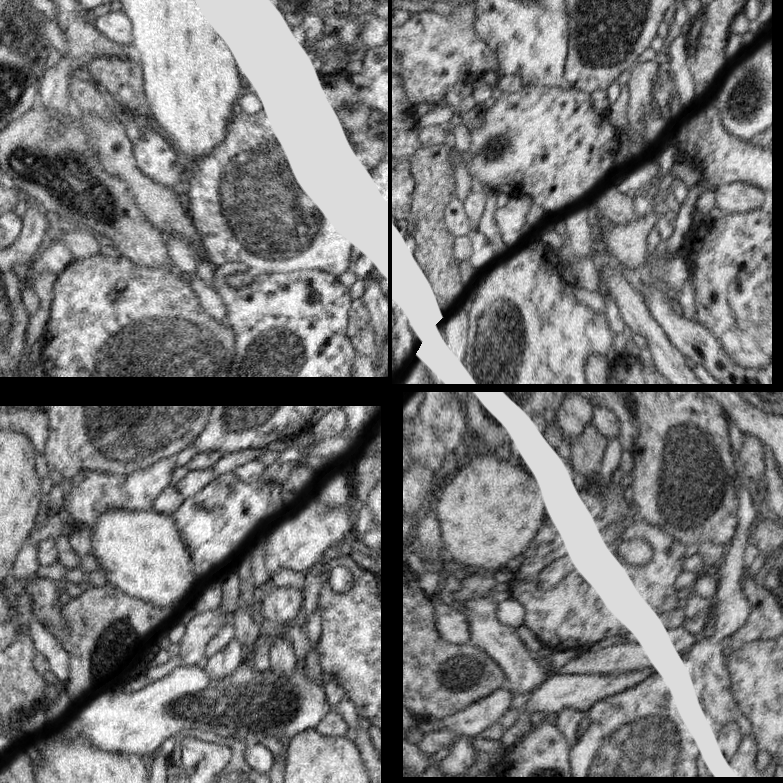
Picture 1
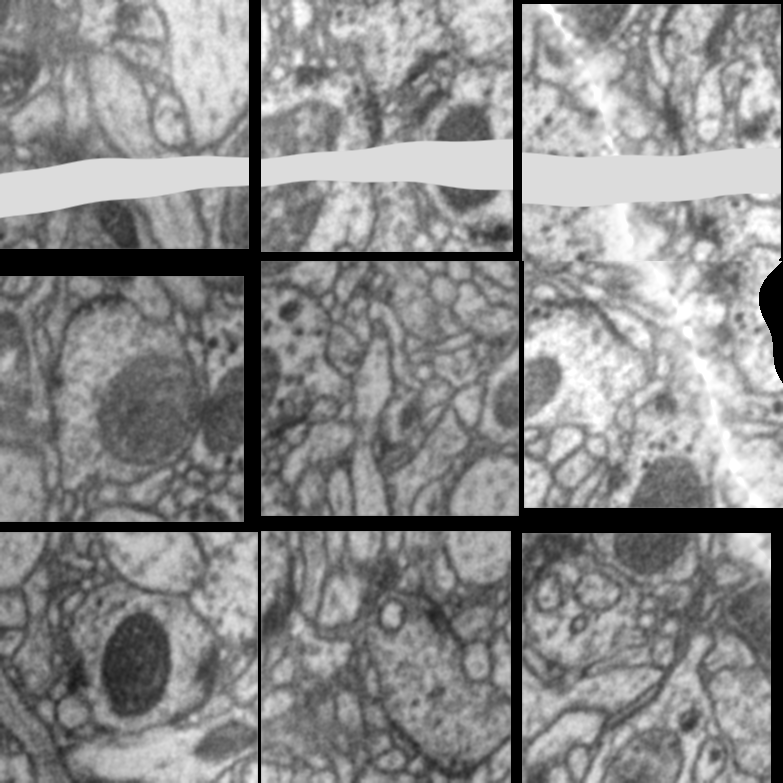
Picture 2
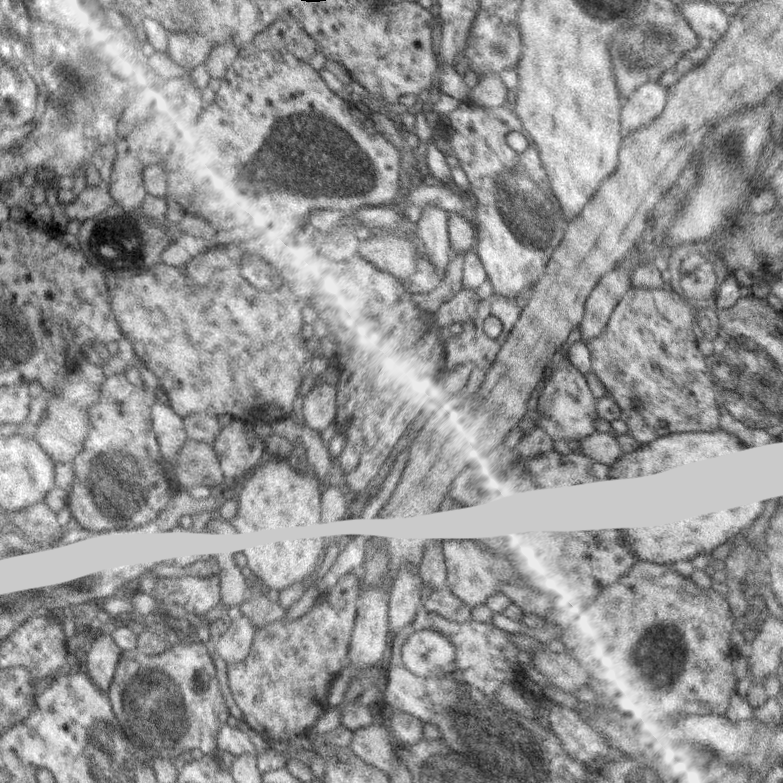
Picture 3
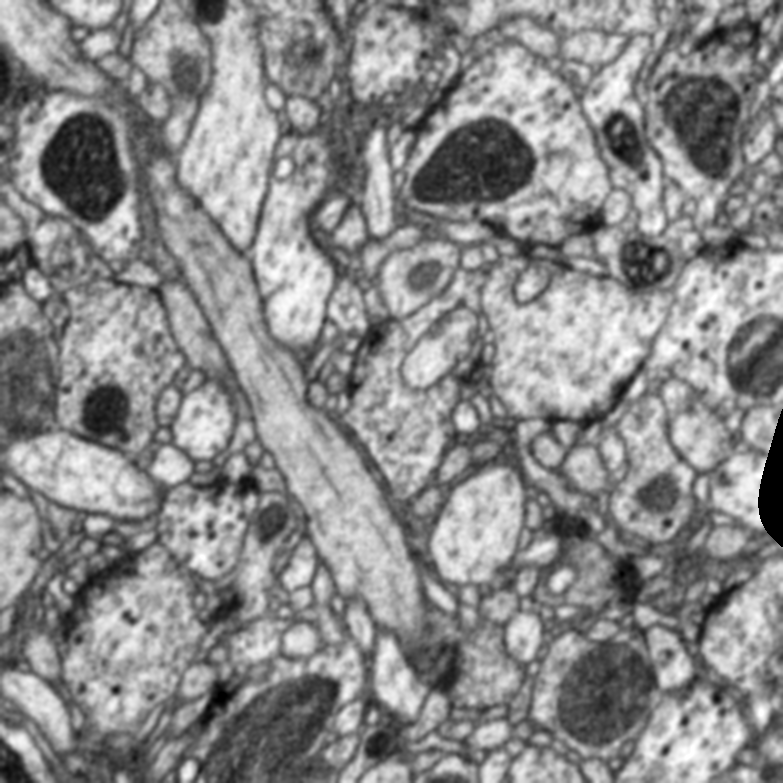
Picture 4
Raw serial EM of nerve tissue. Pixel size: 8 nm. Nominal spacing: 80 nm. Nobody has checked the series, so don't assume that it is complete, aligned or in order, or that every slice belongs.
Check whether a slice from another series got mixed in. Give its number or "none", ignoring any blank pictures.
none

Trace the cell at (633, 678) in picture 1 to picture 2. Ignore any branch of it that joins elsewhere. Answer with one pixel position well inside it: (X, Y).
(571, 729)

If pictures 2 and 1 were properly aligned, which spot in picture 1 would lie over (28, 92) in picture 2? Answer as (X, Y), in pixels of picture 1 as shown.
(6, 117)

